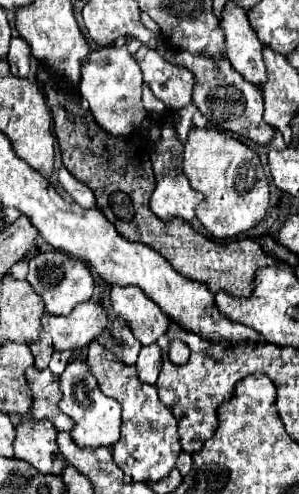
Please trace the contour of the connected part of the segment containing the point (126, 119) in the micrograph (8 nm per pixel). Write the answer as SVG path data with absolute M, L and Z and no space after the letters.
M105 46L92 51L83 66L83 78L79 86L81 98L89 102L89 110L95 116L95 122L107 130L109 134L125 134L129 136L135 132L141 122L149 116L141 104L141 68L137 66L135 58L127 52L125 46Z

